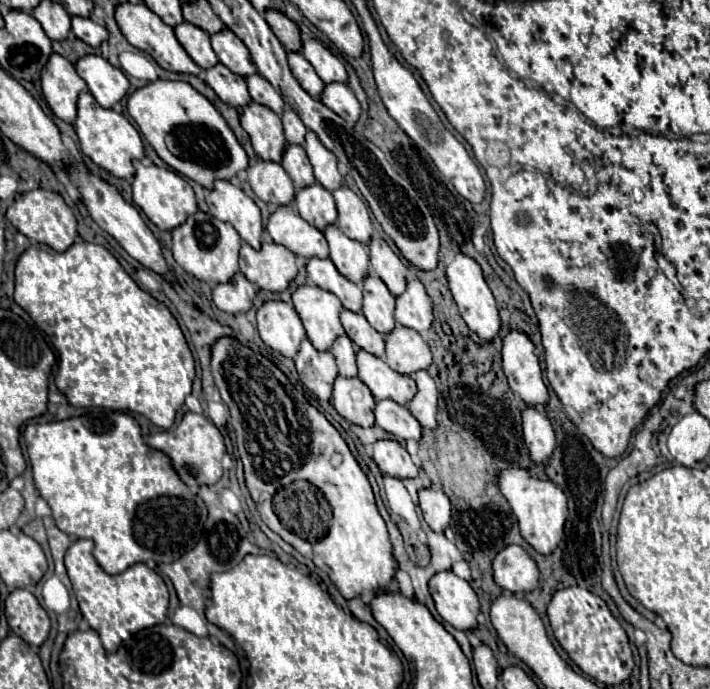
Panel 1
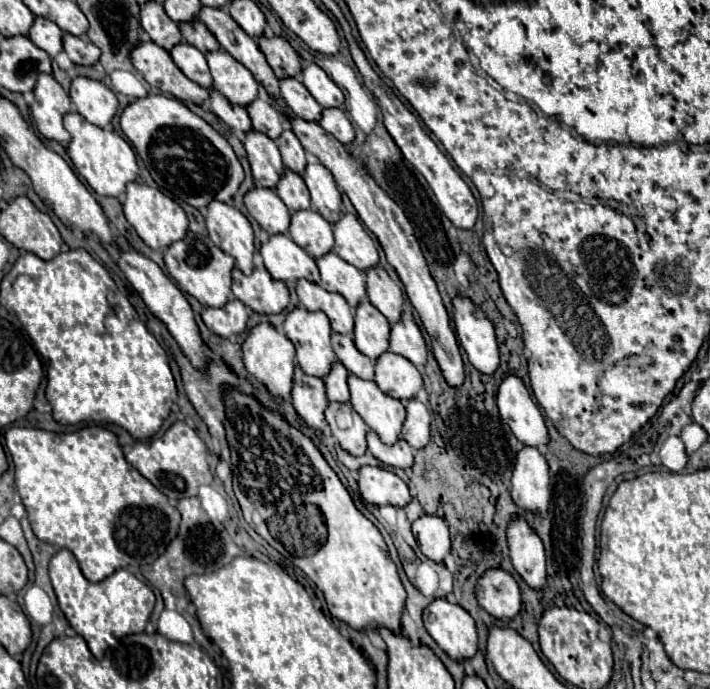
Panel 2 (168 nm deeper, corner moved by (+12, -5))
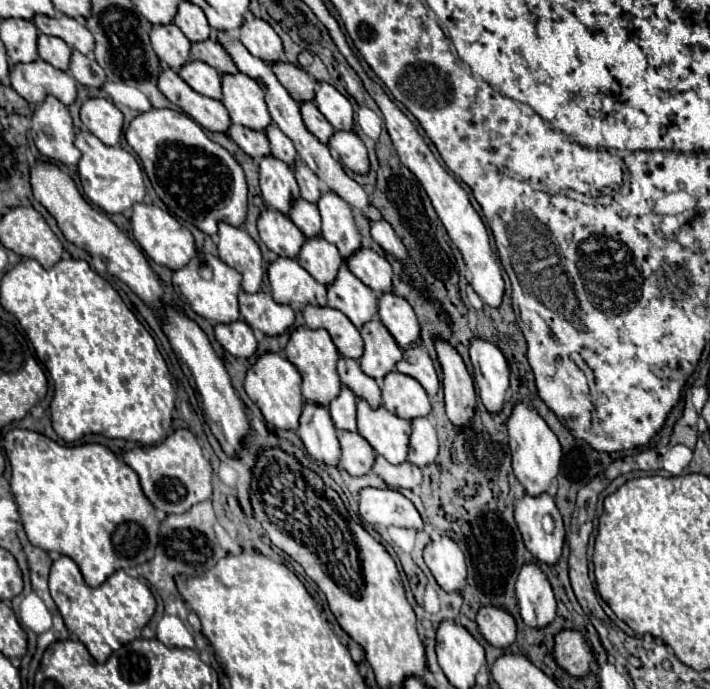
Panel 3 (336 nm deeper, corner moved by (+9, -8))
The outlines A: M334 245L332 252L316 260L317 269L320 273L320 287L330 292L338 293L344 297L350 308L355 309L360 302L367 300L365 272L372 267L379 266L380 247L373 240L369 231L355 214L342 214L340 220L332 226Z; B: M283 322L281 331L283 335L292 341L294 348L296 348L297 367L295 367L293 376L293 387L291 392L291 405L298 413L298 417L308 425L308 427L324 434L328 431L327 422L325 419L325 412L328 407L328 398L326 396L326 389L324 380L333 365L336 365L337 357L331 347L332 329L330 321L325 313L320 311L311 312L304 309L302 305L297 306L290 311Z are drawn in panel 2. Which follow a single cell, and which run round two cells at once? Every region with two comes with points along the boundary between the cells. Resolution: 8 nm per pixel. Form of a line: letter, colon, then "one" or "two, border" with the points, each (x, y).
A: two, border (332, 252), (335, 252), (364, 272)
B: two, border (297, 366), (306, 374), (318, 376), (322, 379)

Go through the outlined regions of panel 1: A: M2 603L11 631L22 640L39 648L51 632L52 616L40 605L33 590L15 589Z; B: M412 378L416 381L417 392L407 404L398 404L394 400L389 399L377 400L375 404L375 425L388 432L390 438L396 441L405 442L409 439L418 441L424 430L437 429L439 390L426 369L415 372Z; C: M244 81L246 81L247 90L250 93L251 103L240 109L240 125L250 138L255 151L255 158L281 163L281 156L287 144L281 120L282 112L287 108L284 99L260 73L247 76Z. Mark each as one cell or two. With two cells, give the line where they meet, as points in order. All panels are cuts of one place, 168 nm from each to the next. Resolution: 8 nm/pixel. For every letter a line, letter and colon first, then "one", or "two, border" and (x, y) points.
A: one
B: two, border (405, 404), (413, 417), (424, 429)
C: two, border (251, 100), (253, 99), (269, 107), (280, 115)

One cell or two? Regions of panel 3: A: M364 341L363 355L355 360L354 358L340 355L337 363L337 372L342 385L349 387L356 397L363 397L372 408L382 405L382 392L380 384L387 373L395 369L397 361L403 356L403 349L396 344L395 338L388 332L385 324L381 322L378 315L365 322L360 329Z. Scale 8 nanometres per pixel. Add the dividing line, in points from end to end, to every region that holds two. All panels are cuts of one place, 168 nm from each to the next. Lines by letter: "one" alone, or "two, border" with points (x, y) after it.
A: two, border (358, 360), (358, 365), (379, 384)

